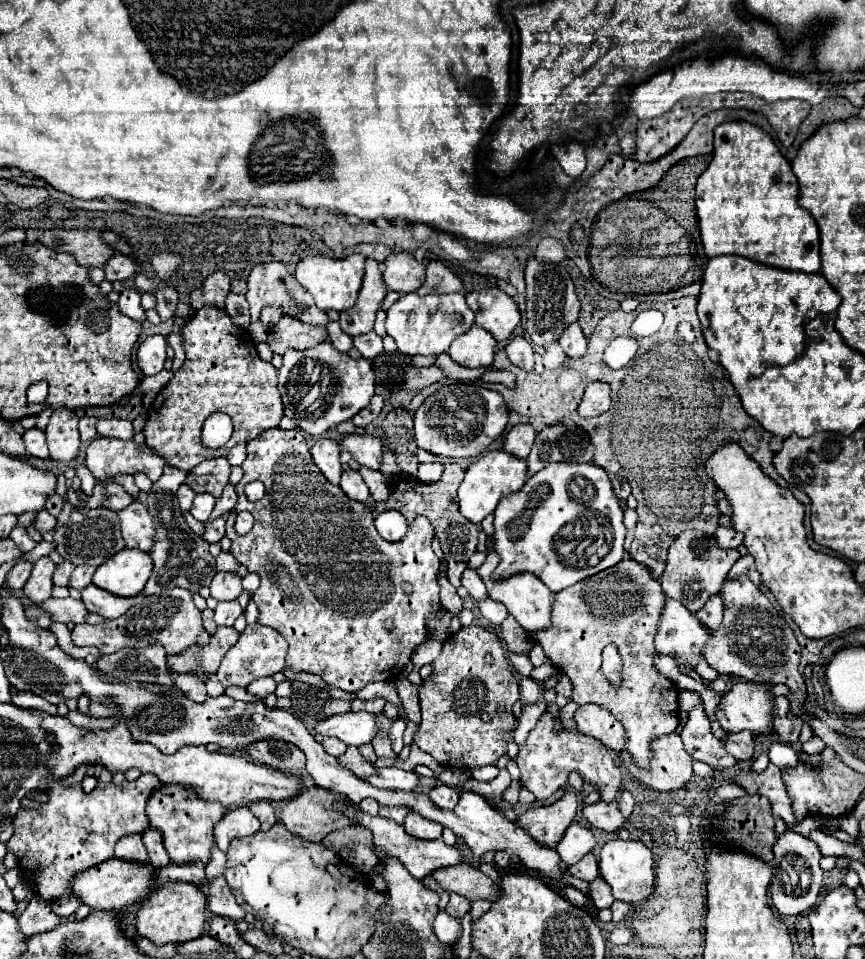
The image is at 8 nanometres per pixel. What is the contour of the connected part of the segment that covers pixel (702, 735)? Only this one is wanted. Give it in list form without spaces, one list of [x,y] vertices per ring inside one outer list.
[[[702,706],[690,710],[688,722],[684,724],[680,736],[686,752],[692,754],[694,760],[702,760],[714,770],[732,768],[736,764],[736,758],[724,750],[724,742],[712,734],[710,720]]]

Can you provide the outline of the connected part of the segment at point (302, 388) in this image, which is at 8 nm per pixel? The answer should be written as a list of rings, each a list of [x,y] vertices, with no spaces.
[[[326,340],[310,350],[288,350],[284,354],[284,366],[280,368],[278,388],[284,402],[284,416],[294,418],[300,430],[320,436],[328,428],[354,418],[368,406],[376,390],[376,376],[366,358],[354,360],[338,352]]]

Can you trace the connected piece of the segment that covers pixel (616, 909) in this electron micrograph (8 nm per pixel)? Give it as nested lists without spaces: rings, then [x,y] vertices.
[[[616,900],[616,902],[610,906],[610,910],[612,910],[612,922],[620,922],[620,920],[622,920],[622,918],[628,914],[630,904]]]

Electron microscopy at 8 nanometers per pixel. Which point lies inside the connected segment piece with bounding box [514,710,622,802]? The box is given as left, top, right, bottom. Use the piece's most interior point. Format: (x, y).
(546, 759)

